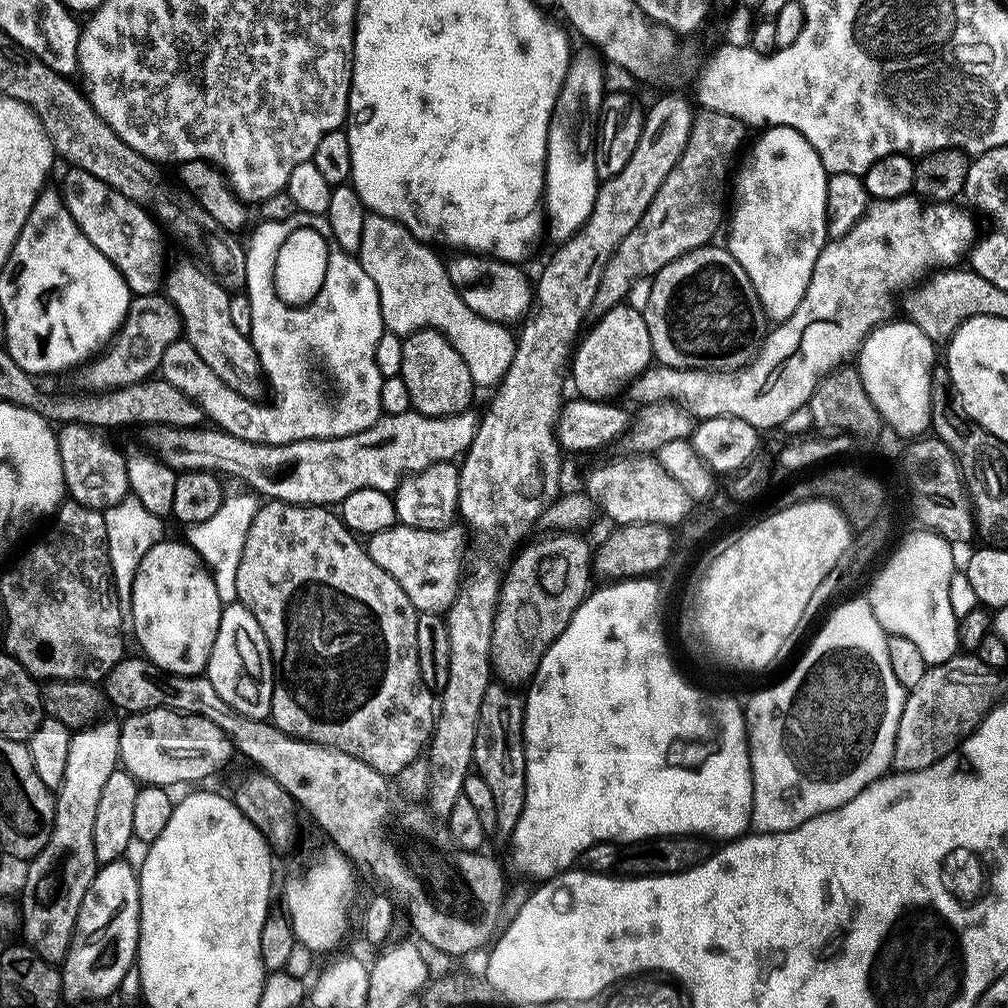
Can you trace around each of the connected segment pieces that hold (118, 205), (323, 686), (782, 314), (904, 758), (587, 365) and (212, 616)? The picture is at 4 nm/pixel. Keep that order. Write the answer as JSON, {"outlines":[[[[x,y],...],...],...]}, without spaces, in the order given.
{"outlines":[[[[69,167],[64,176],[62,195],[65,206],[70,210],[74,222],[110,258],[110,262],[128,284],[129,293],[151,297],[152,292],[161,291],[166,280],[164,274],[164,236],[155,224],[147,208],[130,202],[118,190],[106,186],[98,178],[86,174],[80,168]]],[[[302,504],[284,506],[279,510],[281,512],[267,512],[264,506],[257,507],[250,530],[246,534],[246,546],[242,550],[242,558],[238,562],[238,586],[236,587],[237,601],[245,604],[250,610],[250,614],[254,614],[254,618],[258,618],[258,626],[262,626],[262,634],[266,634],[266,642],[272,655],[271,723],[287,736],[295,737],[298,740],[307,740],[310,743],[324,745],[327,748],[334,748],[338,751],[345,752],[356,759],[360,759],[366,766],[372,767],[384,777],[395,777],[398,770],[402,770],[406,766],[410,766],[415,760],[421,759],[422,753],[427,749],[428,742],[432,738],[432,726],[436,723],[437,709],[434,707],[434,693],[428,689],[426,682],[422,682],[422,670],[418,670],[418,622],[416,621],[418,613],[416,608],[410,602],[410,598],[406,598],[406,590],[402,590],[402,586],[398,586],[398,582],[394,582],[394,578],[390,578],[390,574],[386,574],[386,570],[382,570],[382,566],[378,566],[378,562],[374,562],[374,558],[370,558],[367,547],[344,525],[344,521],[340,519],[335,511],[329,510],[324,506],[305,506]]],[[[765,127],[759,133],[752,153],[744,160],[740,173],[734,176],[736,209],[731,209],[732,229],[728,232],[728,252],[746,270],[750,282],[760,299],[760,305],[769,321],[789,320],[798,310],[798,302],[806,294],[806,286],[812,277],[814,262],[823,250],[828,234],[828,178],[820,156],[806,142],[802,134],[793,128]]],[[[957,654],[951,656],[946,662],[931,665],[926,670],[926,674],[922,674],[922,682],[918,682],[918,686],[910,689],[904,701],[902,718],[898,722],[896,735],[895,759],[899,767],[904,770],[915,769],[918,761],[912,756],[922,755],[924,744],[928,748],[944,748],[940,750],[955,749],[961,739],[973,732],[991,714],[992,709],[1005,699],[1004,675],[1001,669],[986,666],[986,662],[982,662],[974,654]]],[[[625,302],[611,308],[605,316],[595,321],[596,326],[585,340],[579,341],[570,362],[570,380],[572,376],[572,384],[583,399],[611,401],[653,363],[650,330],[644,320],[644,312],[630,305]]],[[[169,538],[161,539],[142,558],[136,571],[132,587],[132,615],[130,624],[136,627],[136,640],[145,657],[166,672],[176,676],[199,677],[208,666],[208,659],[214,646],[214,638],[220,629],[222,605],[218,598],[218,590],[212,581],[212,574],[200,555],[192,549],[191,544],[181,542],[175,544]]]]}

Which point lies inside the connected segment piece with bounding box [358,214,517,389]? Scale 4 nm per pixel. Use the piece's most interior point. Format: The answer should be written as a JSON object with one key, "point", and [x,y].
{"point":[415,290]}

